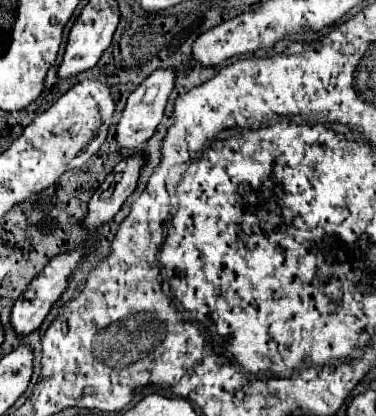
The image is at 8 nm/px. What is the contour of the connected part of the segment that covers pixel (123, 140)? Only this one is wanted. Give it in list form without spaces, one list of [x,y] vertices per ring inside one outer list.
[[[156,69],[152,75],[146,77],[146,81],[128,97],[128,103],[126,103],[126,109],[122,113],[122,119],[118,123],[118,145],[120,147],[126,147],[126,149],[142,149],[144,143],[152,137],[152,133],[156,131],[158,123],[162,121],[162,115],[164,115],[164,109],[166,109],[166,103],[168,103],[168,97],[174,89],[174,81],[176,81],[176,73],[174,69]]]

